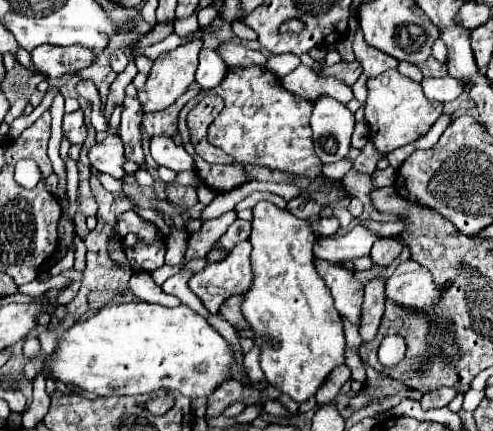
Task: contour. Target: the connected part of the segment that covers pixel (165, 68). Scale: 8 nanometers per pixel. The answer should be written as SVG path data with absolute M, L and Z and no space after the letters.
M189 41L189 43L179 45L177 49L173 49L169 53L163 53L159 59L153 61L151 73L147 77L147 83L143 85L143 89L137 91L137 97L139 97L139 101L143 105L143 113L163 111L171 103L175 103L175 99L179 95L183 95L187 91L191 81L195 81L195 69L197 69L199 51L201 51L201 41Z

